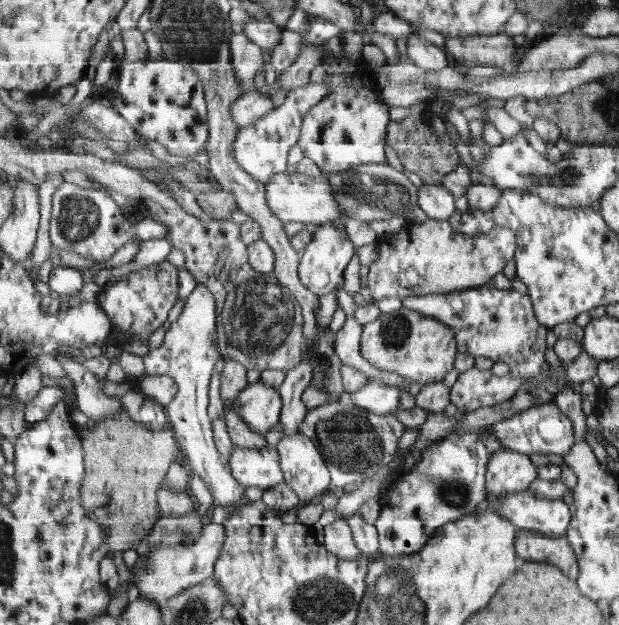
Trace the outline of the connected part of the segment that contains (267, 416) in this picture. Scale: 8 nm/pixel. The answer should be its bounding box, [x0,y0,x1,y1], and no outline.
[235,380,282,435]

